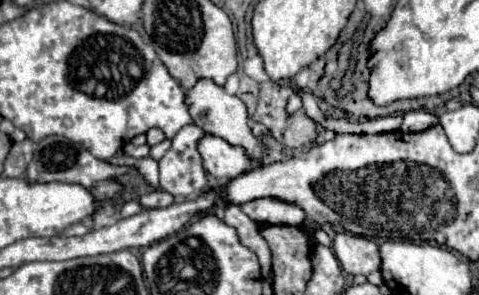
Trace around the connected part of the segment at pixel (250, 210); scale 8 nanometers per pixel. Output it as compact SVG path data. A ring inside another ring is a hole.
M256 199L242 205L242 211L256 223L280 223L300 227L306 219L306 213L300 211L300 207L282 203L278 199Z

